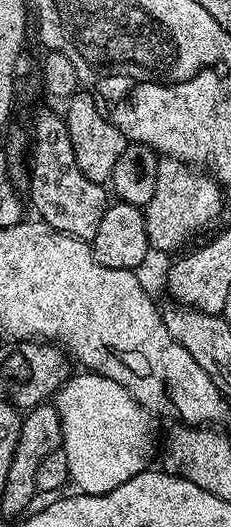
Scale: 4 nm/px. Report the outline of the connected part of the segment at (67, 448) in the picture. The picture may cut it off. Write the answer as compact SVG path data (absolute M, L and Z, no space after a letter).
M80 371L69 387L64 386L55 393L53 403L59 414L59 425L63 427L61 450L69 462L70 483L76 484L80 493L100 496L112 492L150 465L147 463L155 448L151 437L152 413L137 403L125 386L113 382L113 378Z

